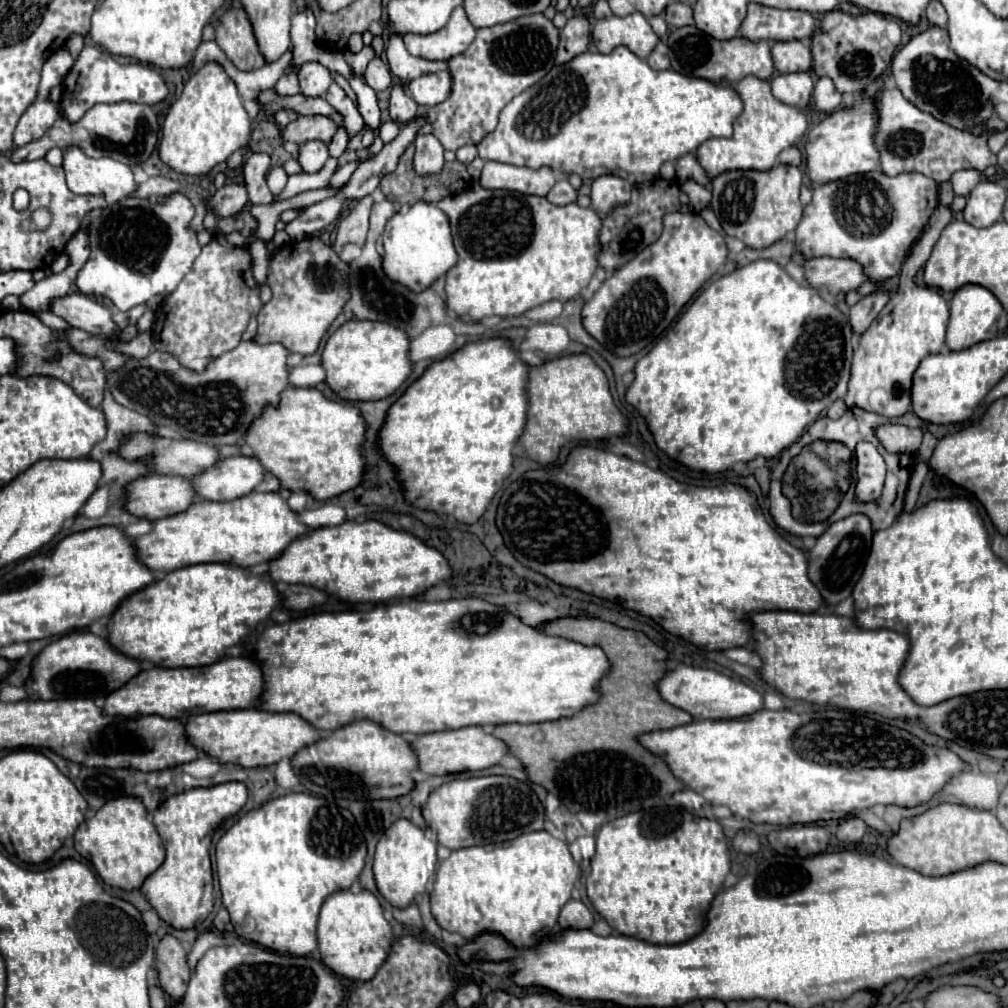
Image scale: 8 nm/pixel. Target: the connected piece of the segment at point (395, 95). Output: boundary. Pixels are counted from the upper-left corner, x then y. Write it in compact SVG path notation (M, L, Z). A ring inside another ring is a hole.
M396 84L390 90L390 118L398 124L406 124L418 114L418 104L414 98L404 90L404 86Z

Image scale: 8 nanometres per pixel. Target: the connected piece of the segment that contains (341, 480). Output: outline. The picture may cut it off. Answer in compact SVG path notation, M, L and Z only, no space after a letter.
M292 388L284 390L280 410L264 410L264 418L252 426L246 444L254 448L264 468L280 478L282 488L306 490L324 502L362 484L368 472L366 456L360 454L366 428L358 406L330 400L316 388Z

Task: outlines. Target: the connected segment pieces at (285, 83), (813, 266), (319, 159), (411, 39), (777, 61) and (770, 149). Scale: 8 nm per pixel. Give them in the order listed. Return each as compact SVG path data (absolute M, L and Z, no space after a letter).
M290 72L288 76L282 76L282 78L276 82L274 90L276 90L278 96L294 96L294 94L298 94L298 92L300 92L300 86L298 86L298 76L296 76L296 72Z
M812 258L804 264L806 280L810 286L826 288L832 296L838 292L856 290L862 282L866 282L866 274L862 264L850 258Z
M312 140L312 142L306 142L300 146L300 156L298 156L298 162L300 166L304 168L304 172L312 174L312 172L318 172L322 170L322 166L326 164L328 160L328 146L320 140Z
M462 6L452 10L452 16L444 28L432 34L404 34L404 44L412 56L426 60L450 60L462 54L474 40L476 28L468 20Z
M802 40L772 42L772 60L774 60L774 68L780 74L812 68L810 48L806 44L802 44Z
M756 76L742 78L736 84L736 92L740 98L744 98L744 112L736 120L734 136L728 138L712 138L704 142L696 156L700 158L700 164L704 170L708 170L708 176L714 178L716 174L722 174L724 170L770 170L778 164L778 154L790 146L794 146L806 132L808 120L806 114L796 108L788 106L772 96L770 82L760 80Z

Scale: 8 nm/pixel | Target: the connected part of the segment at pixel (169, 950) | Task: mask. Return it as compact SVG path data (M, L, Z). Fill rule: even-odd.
M166 934L156 948L156 970L158 970L158 980L164 992L172 1000L182 998L188 986L190 970L188 970L184 948L170 934Z

